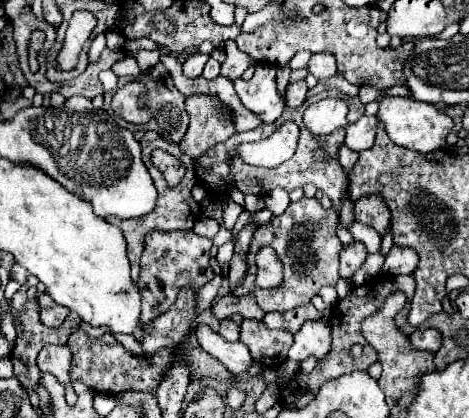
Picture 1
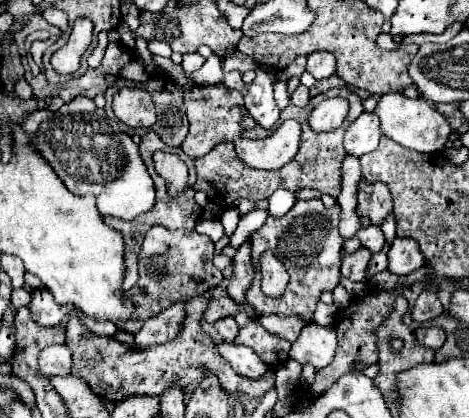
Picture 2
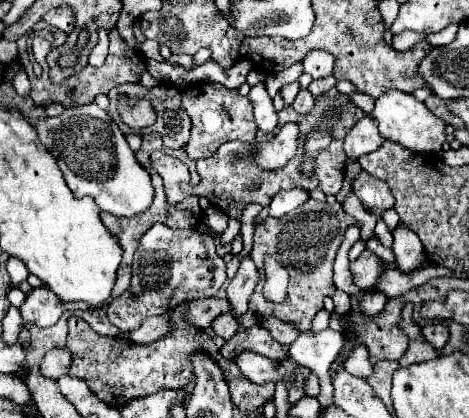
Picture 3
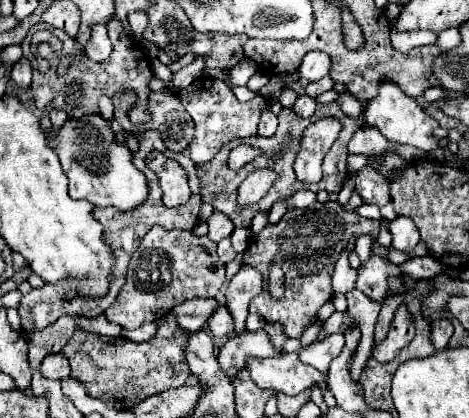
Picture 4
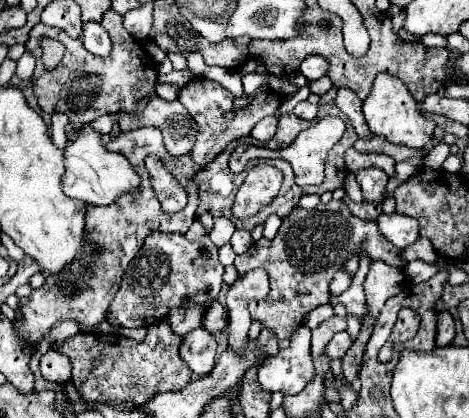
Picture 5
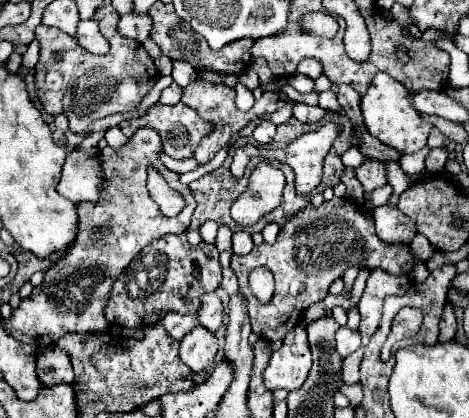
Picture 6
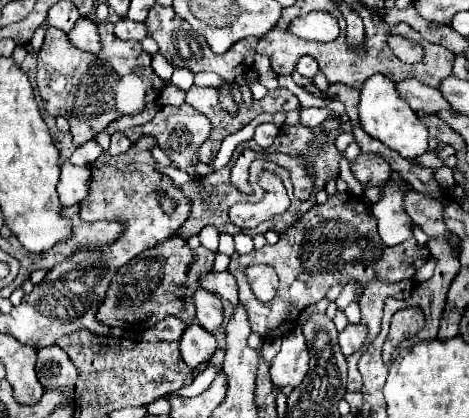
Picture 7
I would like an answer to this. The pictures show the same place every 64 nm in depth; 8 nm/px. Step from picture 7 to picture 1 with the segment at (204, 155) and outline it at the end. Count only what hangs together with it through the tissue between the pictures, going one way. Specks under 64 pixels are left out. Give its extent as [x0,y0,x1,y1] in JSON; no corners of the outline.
[180,96,234,160]

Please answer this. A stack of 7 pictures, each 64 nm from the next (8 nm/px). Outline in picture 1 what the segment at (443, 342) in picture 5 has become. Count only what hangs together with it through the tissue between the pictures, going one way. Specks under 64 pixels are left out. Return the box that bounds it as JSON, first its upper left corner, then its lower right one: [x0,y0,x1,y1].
[410,330,442,352]

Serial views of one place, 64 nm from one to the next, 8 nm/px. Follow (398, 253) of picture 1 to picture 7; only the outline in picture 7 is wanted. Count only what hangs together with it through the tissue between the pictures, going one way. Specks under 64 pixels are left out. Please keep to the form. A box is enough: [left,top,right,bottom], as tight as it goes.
[372,180,412,246]

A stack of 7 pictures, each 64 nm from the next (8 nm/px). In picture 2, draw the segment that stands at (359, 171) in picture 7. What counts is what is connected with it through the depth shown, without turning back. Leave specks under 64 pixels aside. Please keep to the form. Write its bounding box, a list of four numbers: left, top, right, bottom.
[358,184,392,226]

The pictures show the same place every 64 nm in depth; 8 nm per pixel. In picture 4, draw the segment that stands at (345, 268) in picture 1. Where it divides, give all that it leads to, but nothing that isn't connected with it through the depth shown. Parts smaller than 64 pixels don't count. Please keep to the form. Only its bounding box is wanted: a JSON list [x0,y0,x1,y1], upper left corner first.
[356,254,402,300]

